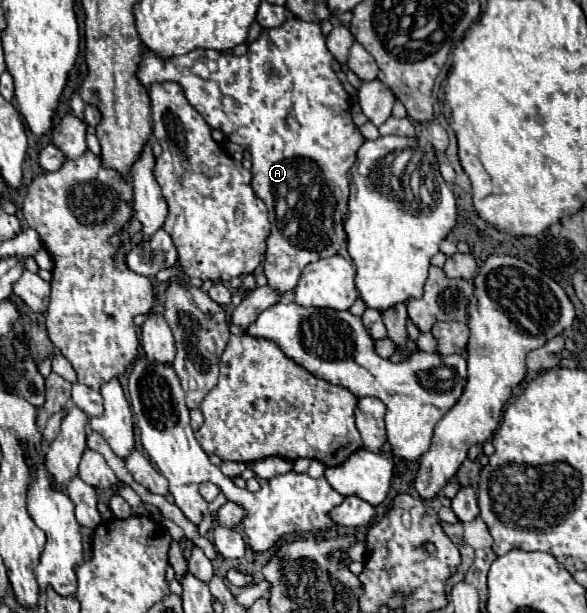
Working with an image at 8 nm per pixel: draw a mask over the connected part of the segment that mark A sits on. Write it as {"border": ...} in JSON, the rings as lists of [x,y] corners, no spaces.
{"border":[[[290,18],[286,20],[280,28],[264,28],[262,34],[250,44],[248,52],[244,56],[234,56],[234,54],[220,54],[216,50],[194,50],[194,52],[188,52],[184,56],[176,56],[176,58],[170,58],[170,60],[160,60],[156,54],[148,52],[146,58],[142,60],[142,66],[140,66],[140,72],[138,72],[138,80],[146,86],[154,84],[154,82],[176,82],[182,86],[184,90],[184,96],[186,100],[202,114],[202,118],[208,122],[210,128],[216,128],[220,130],[230,142],[234,144],[240,144],[246,152],[252,154],[252,186],[254,186],[254,192],[256,196],[260,196],[266,206],[268,206],[268,218],[270,218],[270,226],[272,226],[272,232],[266,240],[266,256],[264,256],[264,274],[268,278],[268,284],[270,288],[274,288],[278,294],[288,294],[288,292],[294,292],[298,280],[300,280],[300,274],[302,270],[318,260],[318,258],[326,258],[326,256],[334,256],[338,254],[338,250],[342,246],[346,246],[346,230],[344,230],[344,222],[348,218],[348,170],[352,168],[354,160],[356,160],[356,152],[360,148],[360,144],[364,142],[364,138],[360,136],[356,124],[352,122],[352,116],[350,116],[350,96],[346,94],[346,90],[342,88],[336,72],[332,70],[332,54],[328,52],[326,48],[326,40],[320,32],[320,24],[312,24],[312,22],[304,22],[304,20],[298,20],[298,18]]]}

